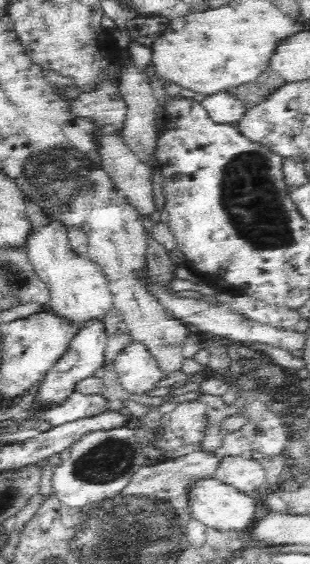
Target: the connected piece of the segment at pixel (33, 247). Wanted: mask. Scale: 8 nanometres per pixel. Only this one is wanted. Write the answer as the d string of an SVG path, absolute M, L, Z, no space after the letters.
M52 221L46 227L38 227L27 247L27 255L37 275L49 286L50 300L46 307L62 323L74 327L76 332L88 328L90 323L102 323L114 308L114 297L106 275L88 258L76 255L70 249L66 227Z

